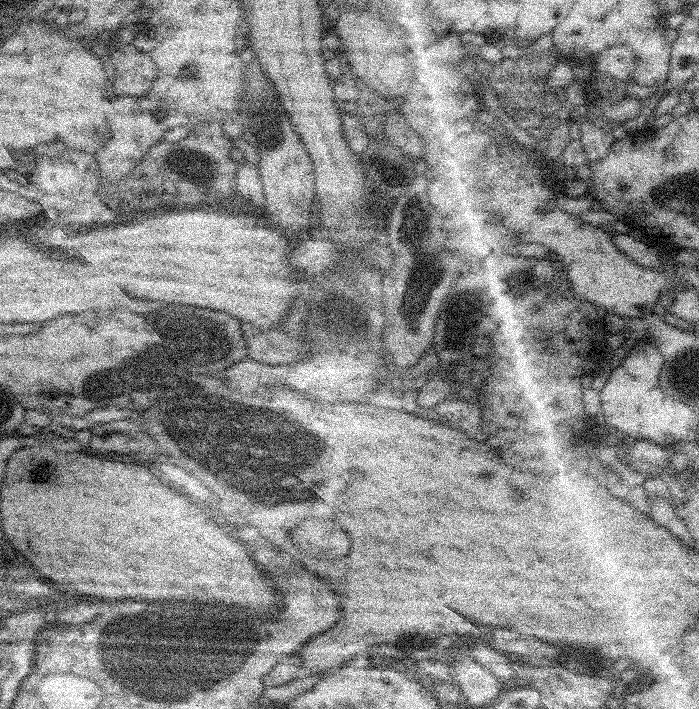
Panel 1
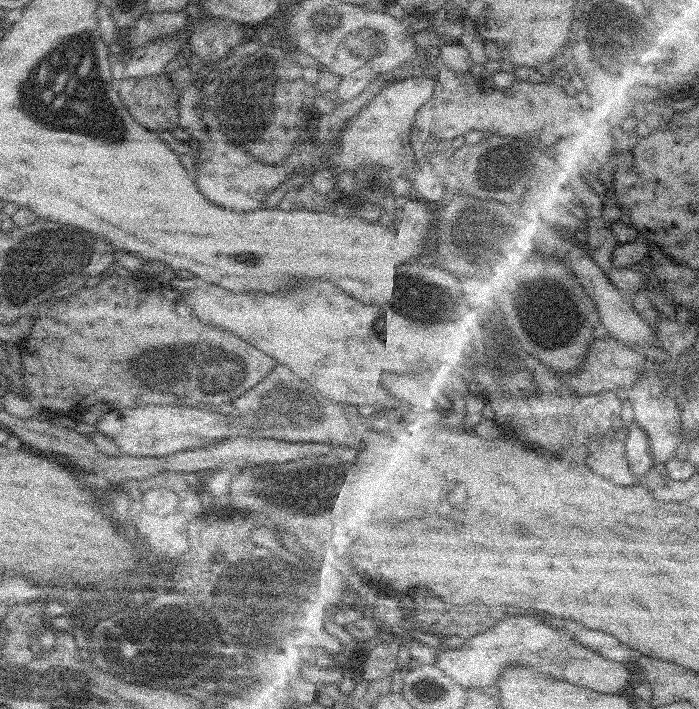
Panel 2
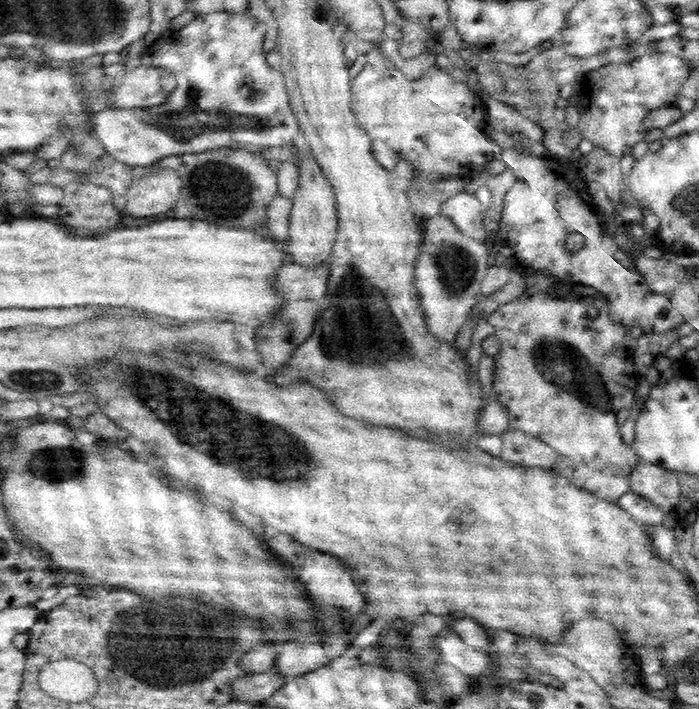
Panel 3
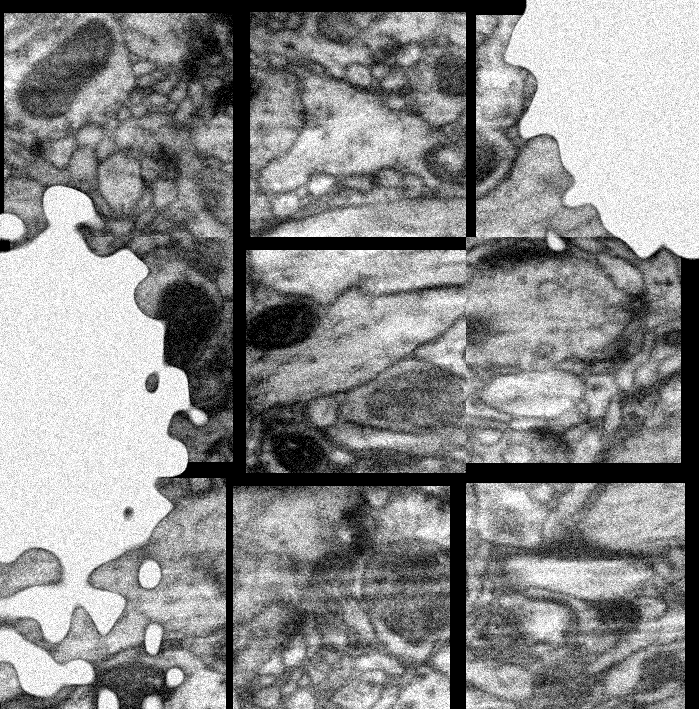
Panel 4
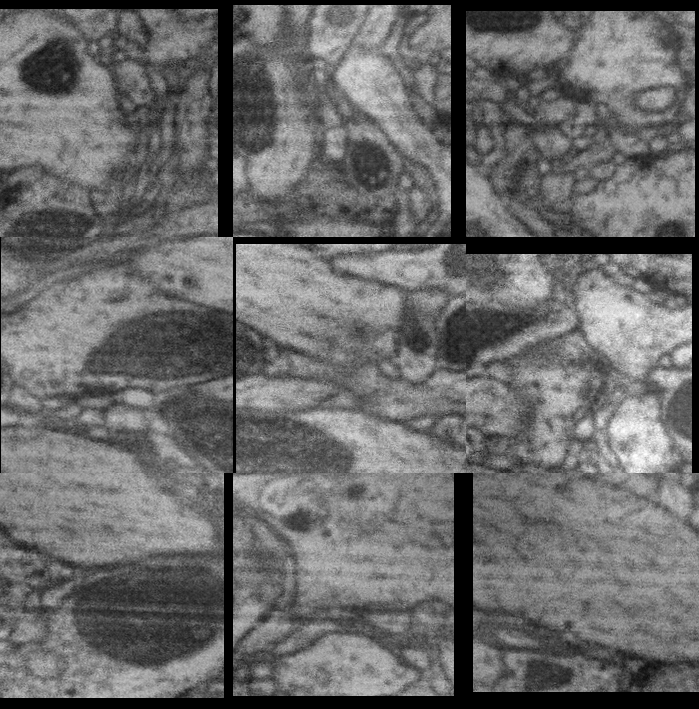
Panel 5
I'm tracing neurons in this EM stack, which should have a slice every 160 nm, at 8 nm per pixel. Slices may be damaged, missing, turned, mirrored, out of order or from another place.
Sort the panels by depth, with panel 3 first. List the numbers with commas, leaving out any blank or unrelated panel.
3, 1, 5, 2, 4

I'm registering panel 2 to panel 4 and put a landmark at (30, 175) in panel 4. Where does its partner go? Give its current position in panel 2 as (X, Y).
(681, 136)

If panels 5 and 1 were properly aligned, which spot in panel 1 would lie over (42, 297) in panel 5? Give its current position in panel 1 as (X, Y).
(58, 318)

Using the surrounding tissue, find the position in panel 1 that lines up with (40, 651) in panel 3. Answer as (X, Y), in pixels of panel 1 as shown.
(42, 662)

